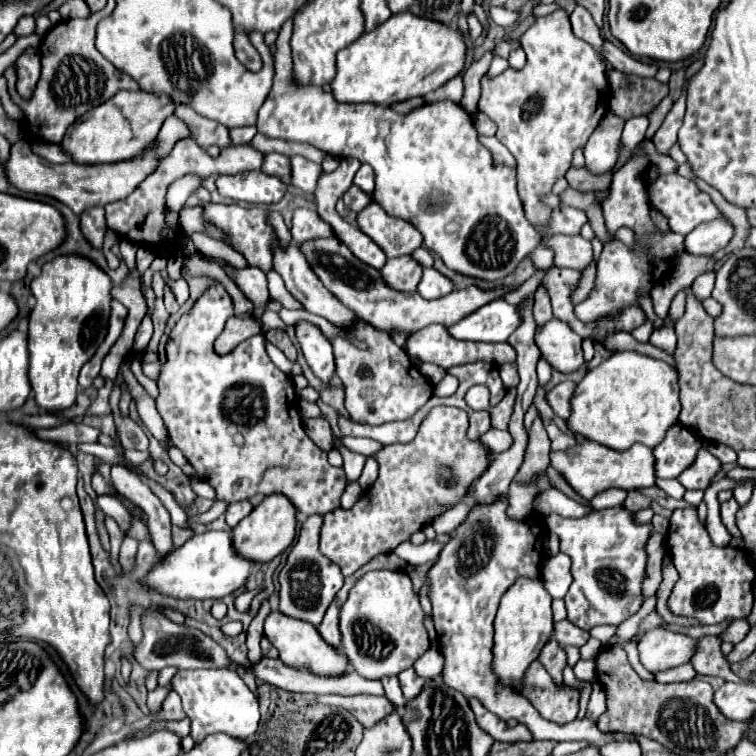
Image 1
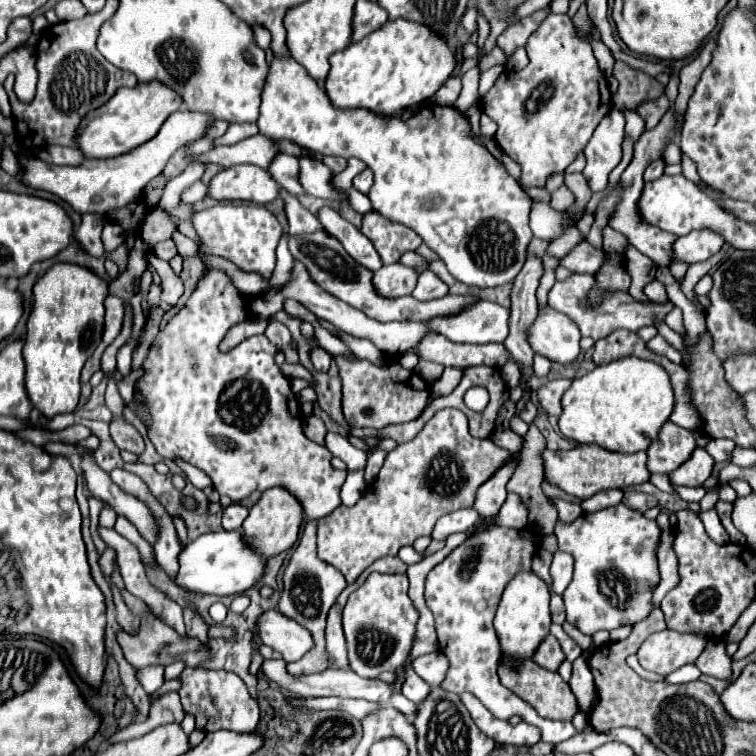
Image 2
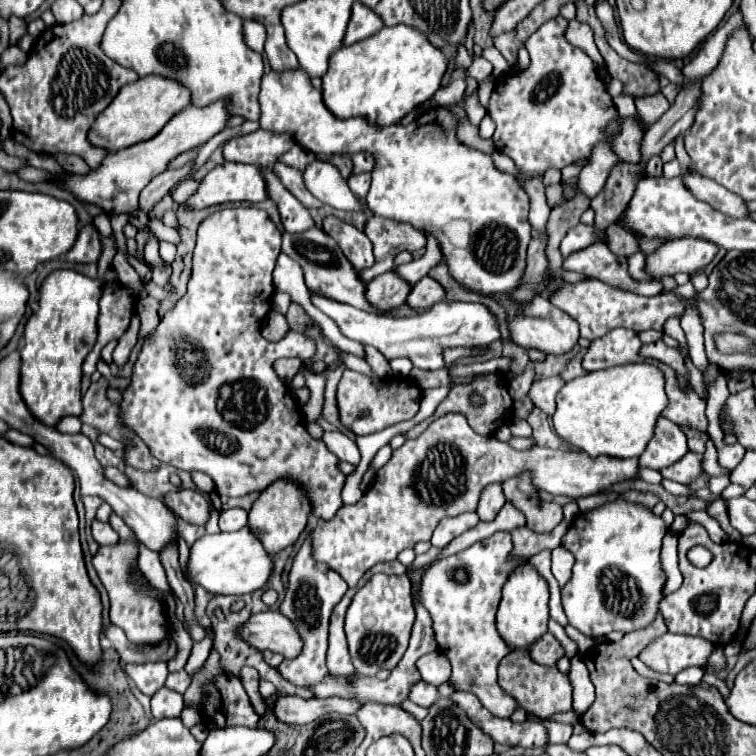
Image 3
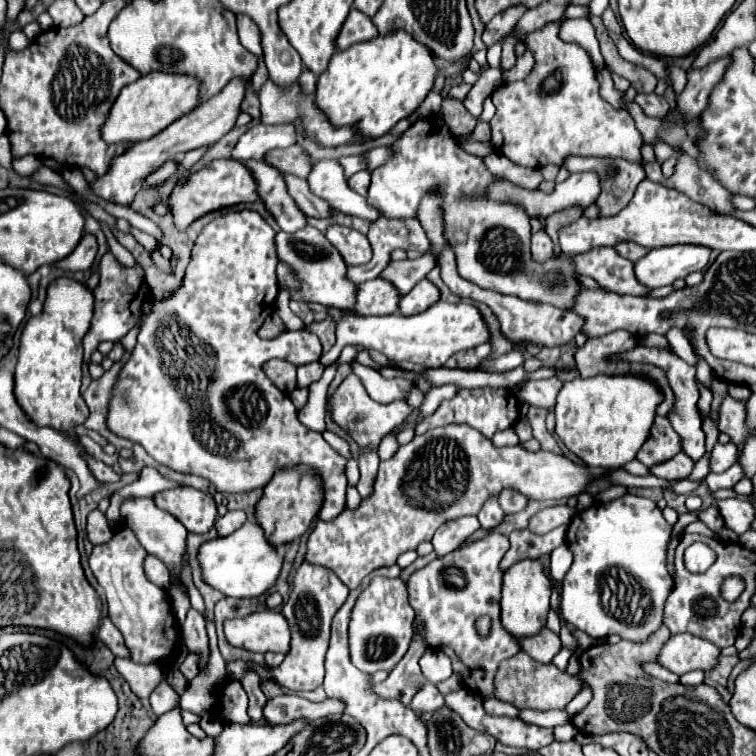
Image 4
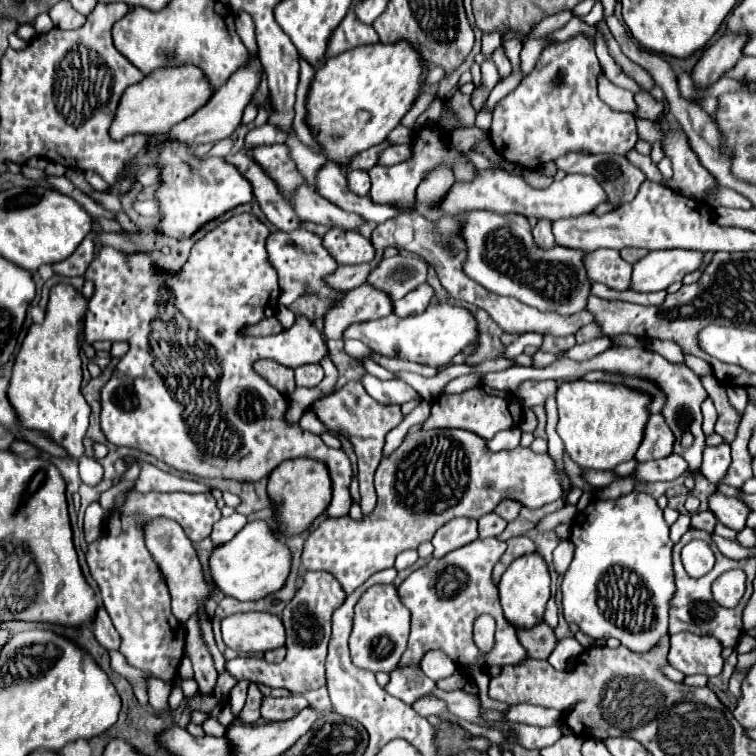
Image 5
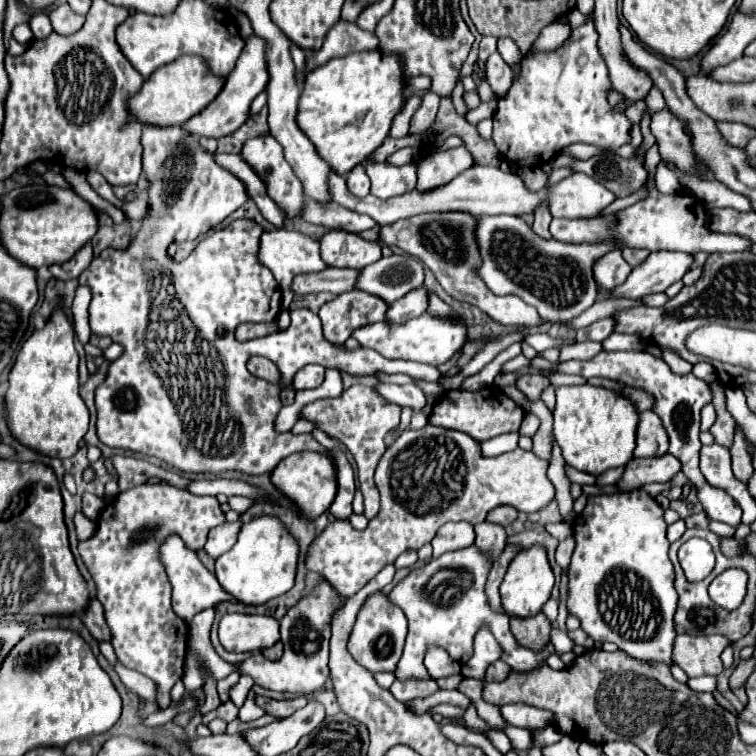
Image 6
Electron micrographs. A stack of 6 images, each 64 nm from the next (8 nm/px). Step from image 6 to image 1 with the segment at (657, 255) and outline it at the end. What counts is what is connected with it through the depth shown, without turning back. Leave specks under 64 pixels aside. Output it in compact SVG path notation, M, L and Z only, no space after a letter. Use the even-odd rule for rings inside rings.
M722 216L718 220L704 222L686 234L684 250L694 256L712 256L716 250L724 248L732 236L734 226L726 216Z

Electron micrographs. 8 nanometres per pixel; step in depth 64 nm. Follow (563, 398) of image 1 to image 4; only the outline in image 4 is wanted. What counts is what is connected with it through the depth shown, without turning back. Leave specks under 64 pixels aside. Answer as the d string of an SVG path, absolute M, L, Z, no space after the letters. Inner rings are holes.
M558 378L530 380L520 388L518 398L520 398L520 402L526 402L530 406L550 408L556 404L556 396L558 396L560 388L562 388L562 382Z

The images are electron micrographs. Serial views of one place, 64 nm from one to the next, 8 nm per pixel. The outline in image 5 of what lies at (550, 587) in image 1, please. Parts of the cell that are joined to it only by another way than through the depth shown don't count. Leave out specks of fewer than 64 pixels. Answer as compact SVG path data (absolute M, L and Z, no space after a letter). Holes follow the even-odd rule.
M564 540L558 544L558 548L554 550L554 566L560 574L564 574L572 562L572 556L574 556L574 548L572 548L572 542L570 540Z

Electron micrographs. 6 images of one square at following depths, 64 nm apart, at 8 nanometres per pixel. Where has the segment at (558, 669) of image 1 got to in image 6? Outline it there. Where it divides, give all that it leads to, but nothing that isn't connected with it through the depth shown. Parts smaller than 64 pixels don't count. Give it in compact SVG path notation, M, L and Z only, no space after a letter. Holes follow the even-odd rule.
M538 612L536 616L530 618L510 616L510 628L512 628L512 636L520 646L540 650L550 640L552 626L550 620L542 612Z

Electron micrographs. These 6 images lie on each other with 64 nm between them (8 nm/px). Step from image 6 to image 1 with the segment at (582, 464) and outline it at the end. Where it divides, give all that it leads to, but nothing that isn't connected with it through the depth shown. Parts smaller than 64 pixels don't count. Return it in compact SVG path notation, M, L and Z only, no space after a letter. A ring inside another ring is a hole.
M616 352L576 384L566 428L612 450L628 450L636 442L654 448L680 414L678 374L662 360L638 352Z

